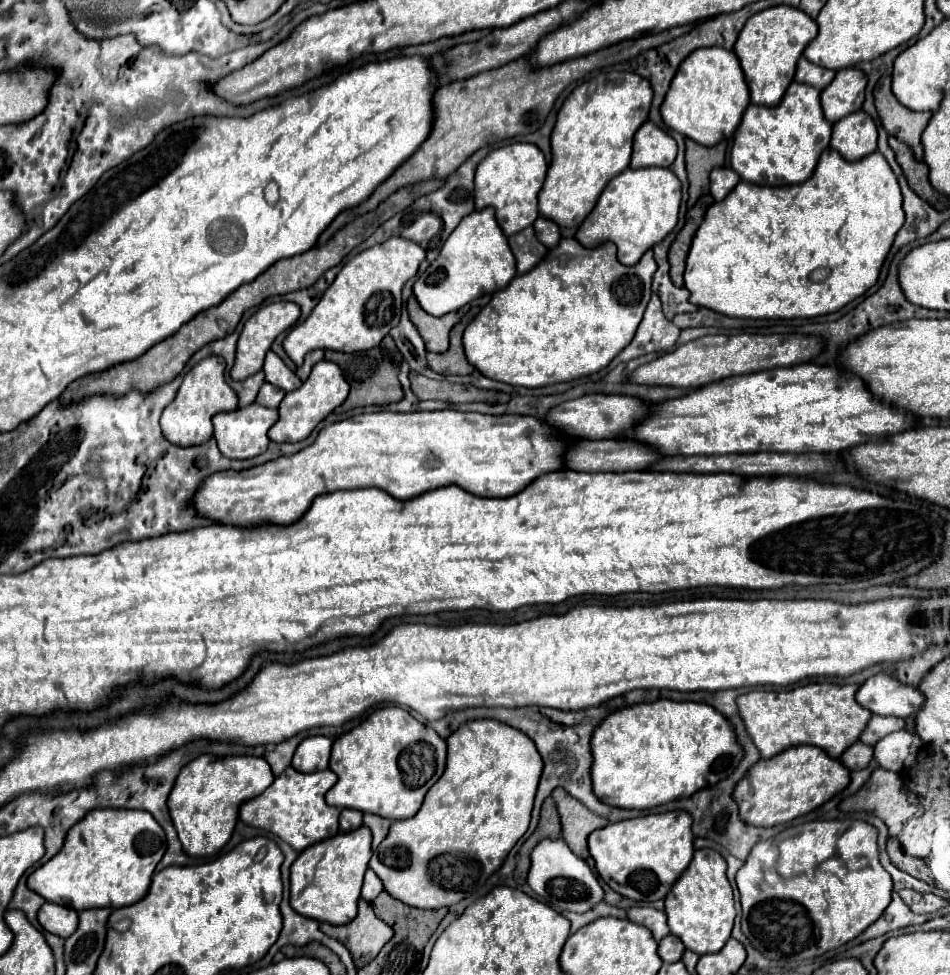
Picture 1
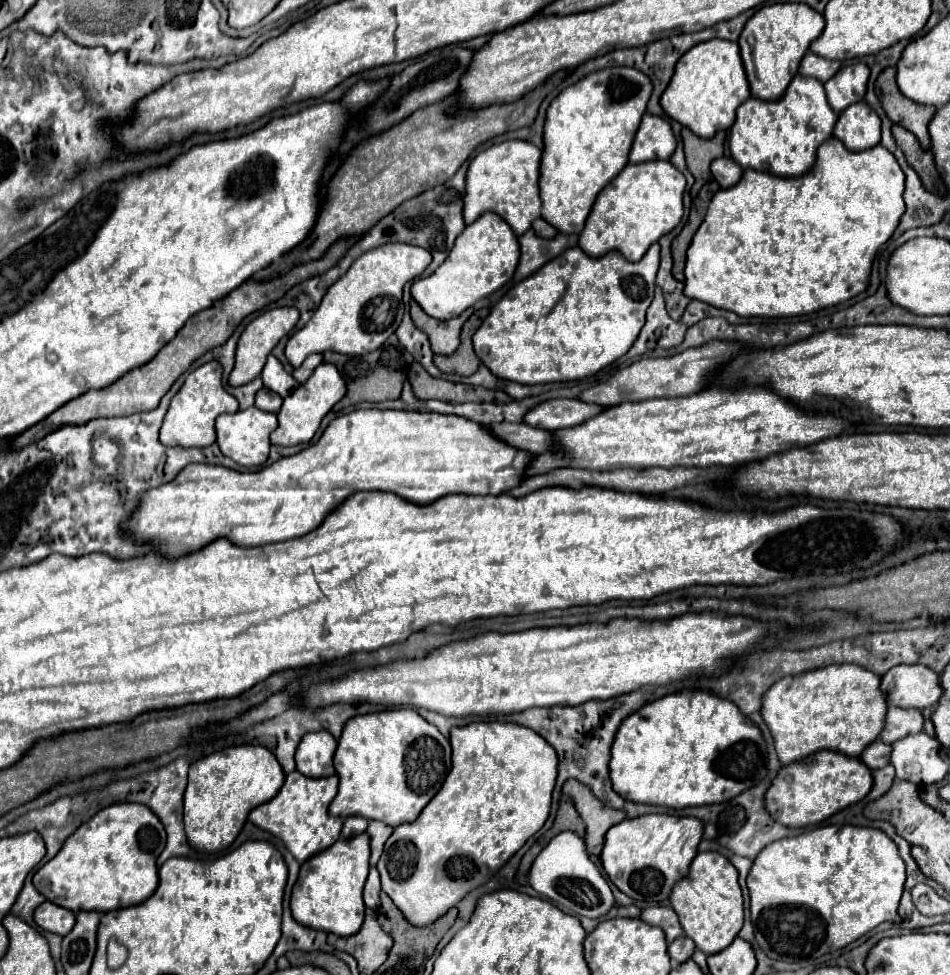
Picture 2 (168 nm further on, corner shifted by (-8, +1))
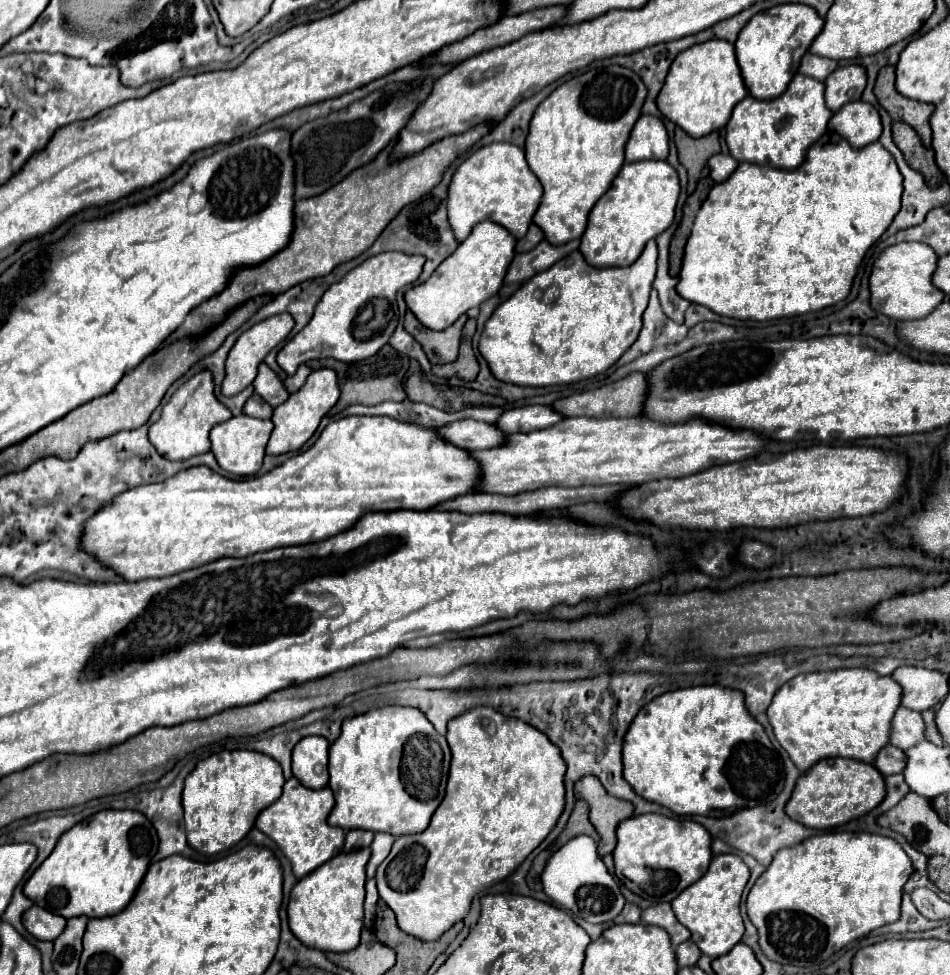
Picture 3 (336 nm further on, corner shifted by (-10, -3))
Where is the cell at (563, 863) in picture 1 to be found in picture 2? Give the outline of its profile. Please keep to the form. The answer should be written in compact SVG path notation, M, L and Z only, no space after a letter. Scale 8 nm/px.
M562 832L554 836L550 844L536 856L530 868L530 884L534 890L552 900L558 908L574 916L598 918L606 914L614 904L612 888L608 886L596 864L588 858L584 840L574 832Z

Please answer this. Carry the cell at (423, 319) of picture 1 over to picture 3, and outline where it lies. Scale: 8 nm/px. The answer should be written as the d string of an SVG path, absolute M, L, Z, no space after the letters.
M406 312L404 316L404 330L408 334L414 336L414 340L422 346L422 350L426 352L428 360L432 366L436 364L448 364L454 362L458 358L458 344L460 344L460 334L464 327L464 322L468 320L468 316L463 314L446 330L428 330L424 328L416 316L412 312Z

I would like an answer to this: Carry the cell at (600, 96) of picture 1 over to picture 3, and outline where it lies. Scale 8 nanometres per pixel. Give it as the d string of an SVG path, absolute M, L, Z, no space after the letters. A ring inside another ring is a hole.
M608 66L570 78L538 104L524 152L530 170L544 188L534 224L540 226L546 242L560 246L584 234L592 206L610 188L624 164L624 146L640 116L644 98L646 86L636 72ZM588 88L598 88L600 96L586 96Z

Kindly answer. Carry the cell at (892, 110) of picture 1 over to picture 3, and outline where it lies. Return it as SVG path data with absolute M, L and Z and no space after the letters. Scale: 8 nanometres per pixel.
M884 66L878 72L874 94L878 98L878 104L890 114L894 122L906 122L910 124L918 136L922 138L922 144L930 148L932 142L932 130L930 130L930 116L934 112L934 104L928 102L916 102L908 100L894 88L894 66Z

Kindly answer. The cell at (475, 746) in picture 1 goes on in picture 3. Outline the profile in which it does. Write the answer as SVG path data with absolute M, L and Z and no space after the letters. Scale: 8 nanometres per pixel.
M478 706L448 722L446 740L452 750L452 764L442 804L424 832L396 838L392 852L376 872L380 898L394 910L400 930L426 942L438 940L448 928L464 920L472 898L482 888L512 874L552 832L566 804L562 754L548 736L530 724L504 716L490 706Z

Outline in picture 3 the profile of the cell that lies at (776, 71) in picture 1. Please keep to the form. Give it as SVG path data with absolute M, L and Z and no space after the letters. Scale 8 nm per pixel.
M780 4L770 10L758 12L742 30L736 40L736 58L742 70L748 94L758 100L780 96L792 76L798 72L800 58L808 52L812 40L820 34L824 20L812 6L806 4Z

